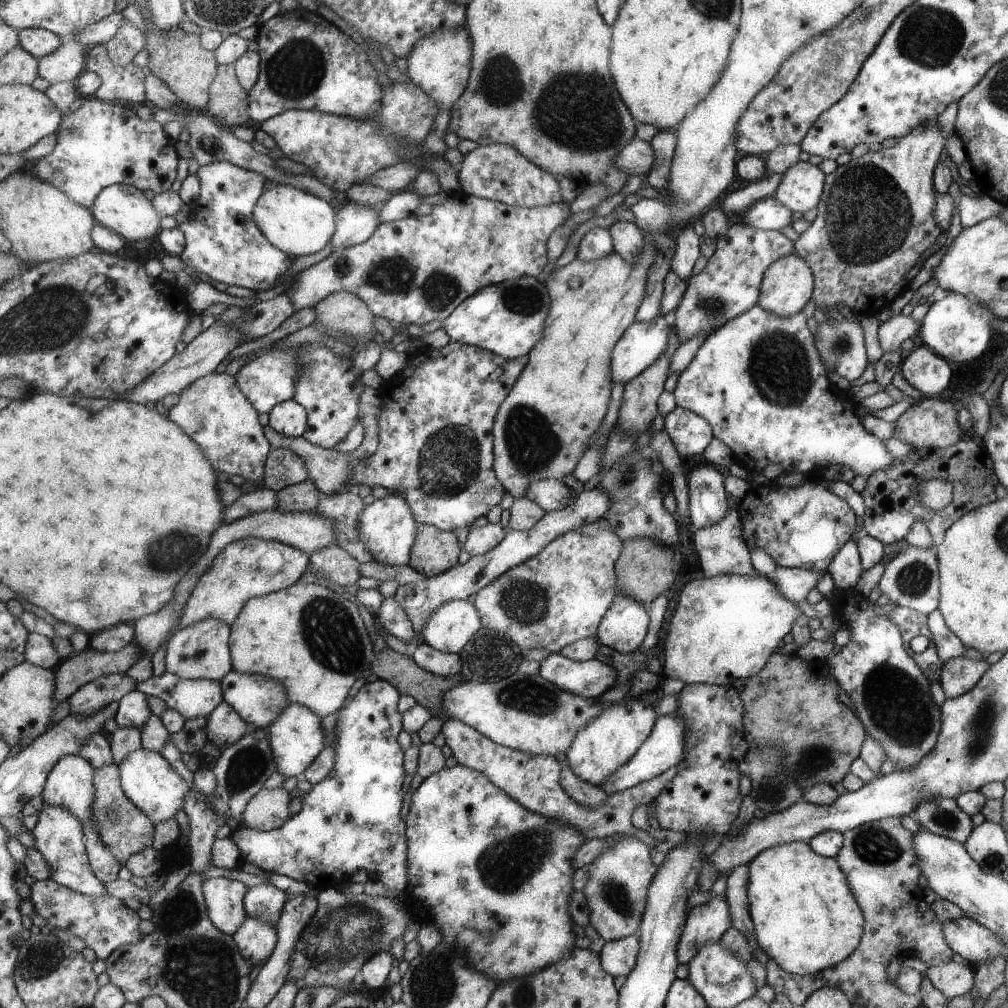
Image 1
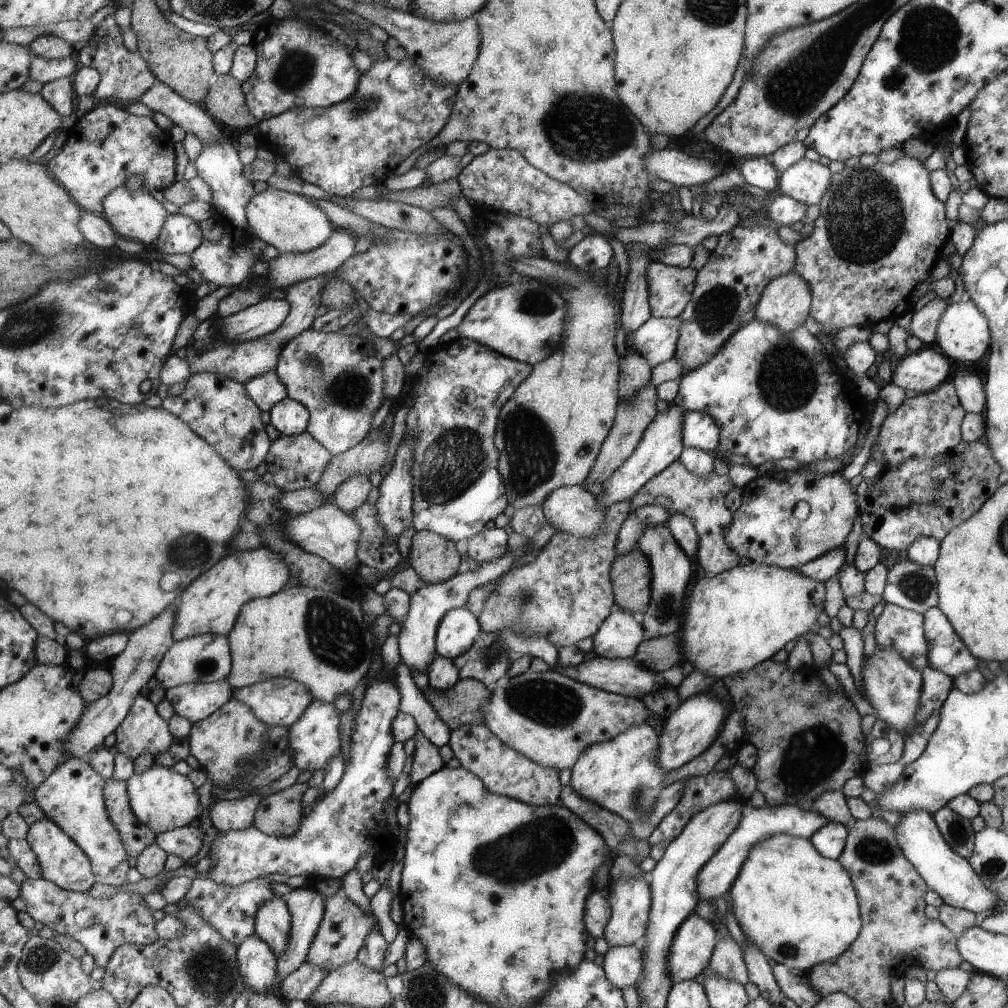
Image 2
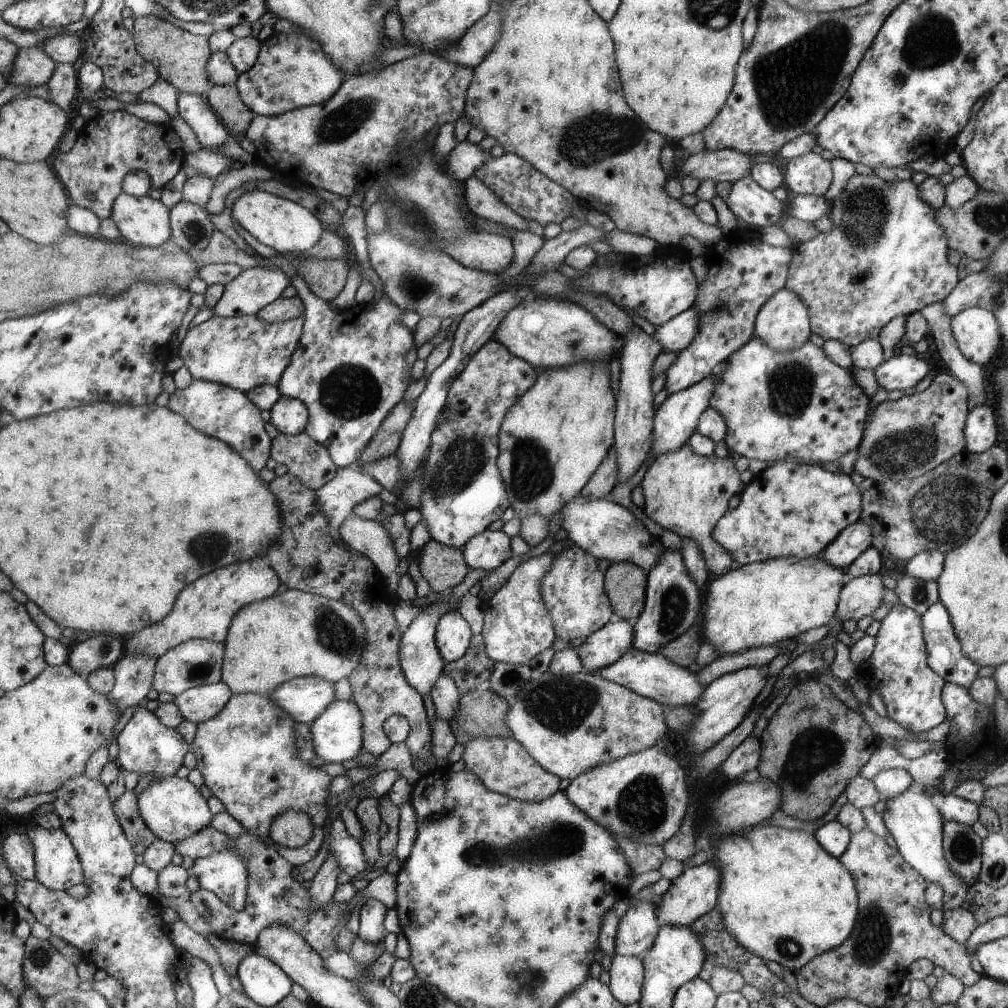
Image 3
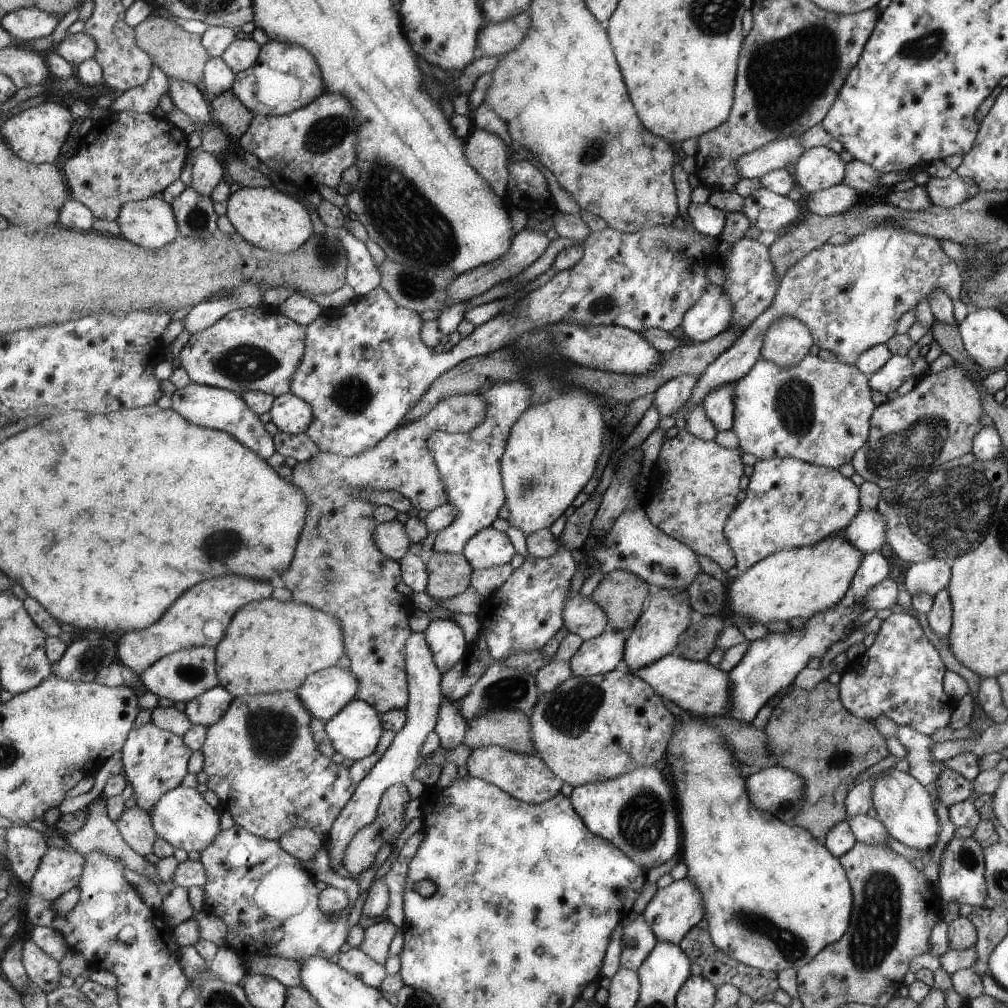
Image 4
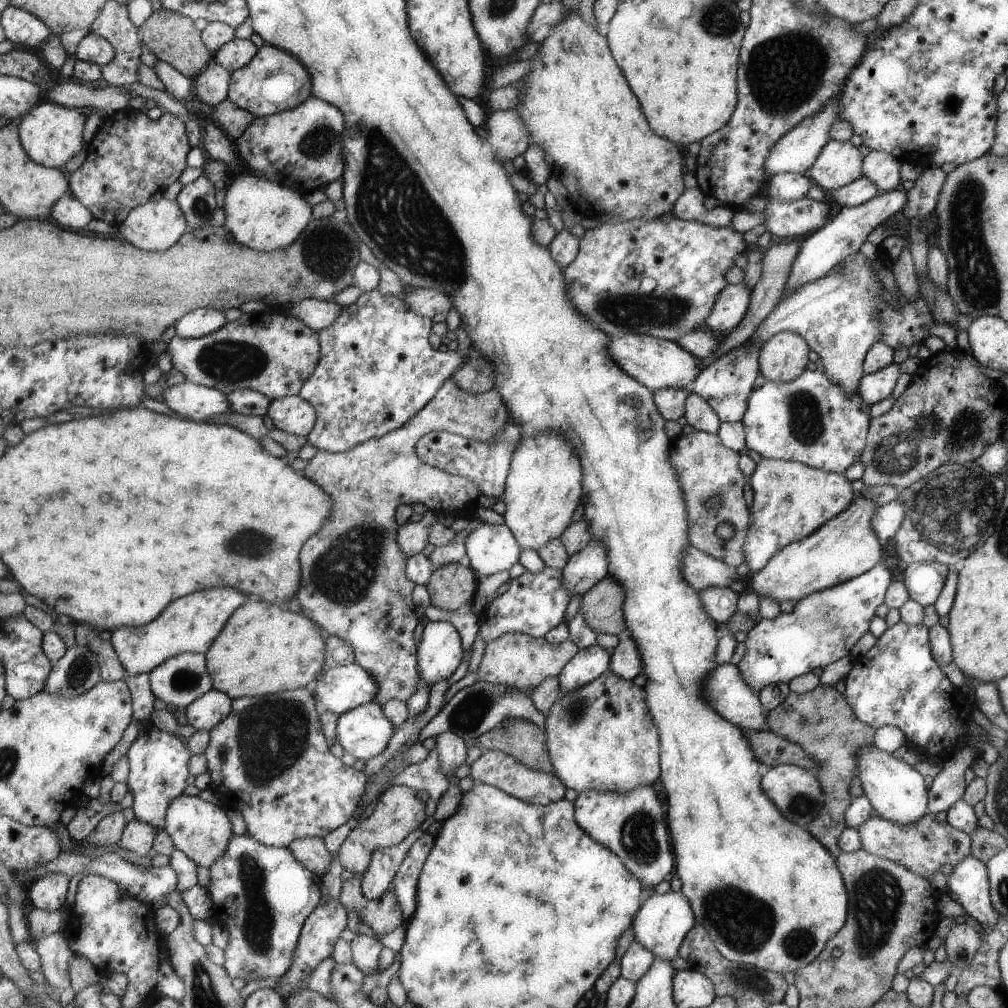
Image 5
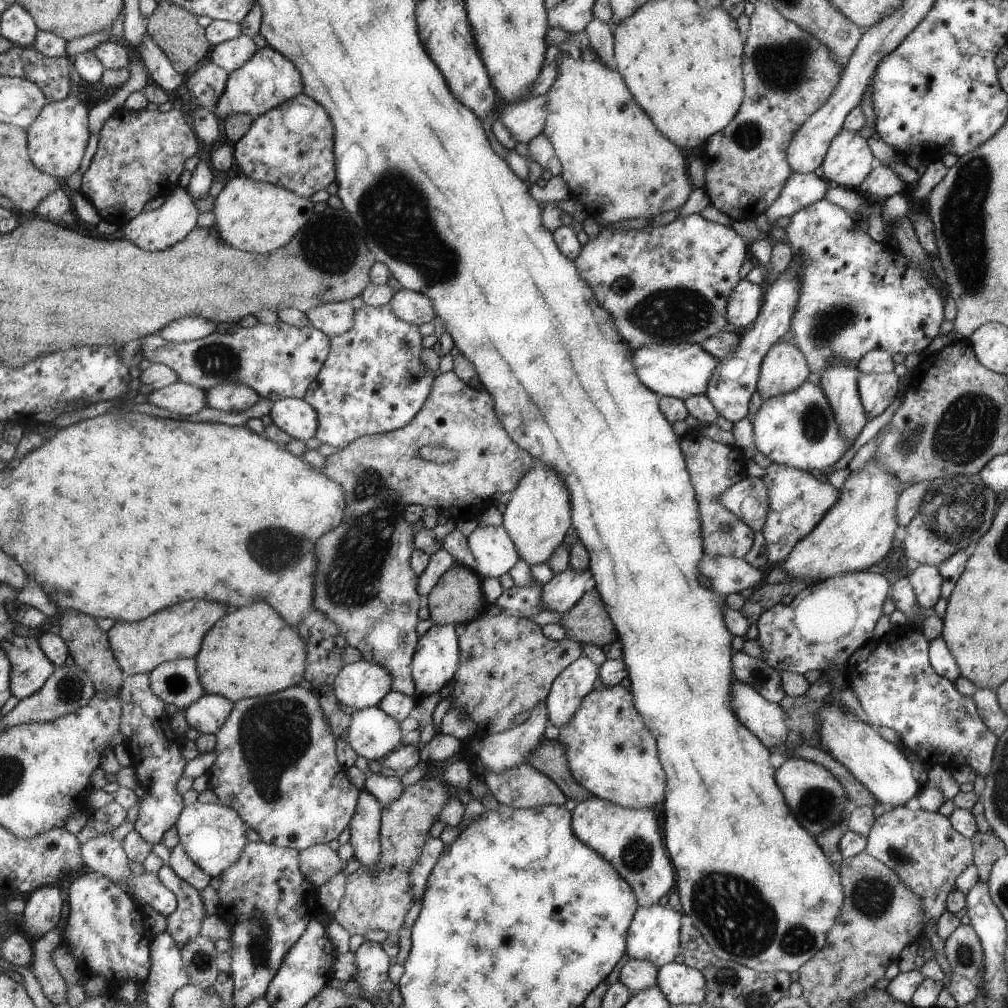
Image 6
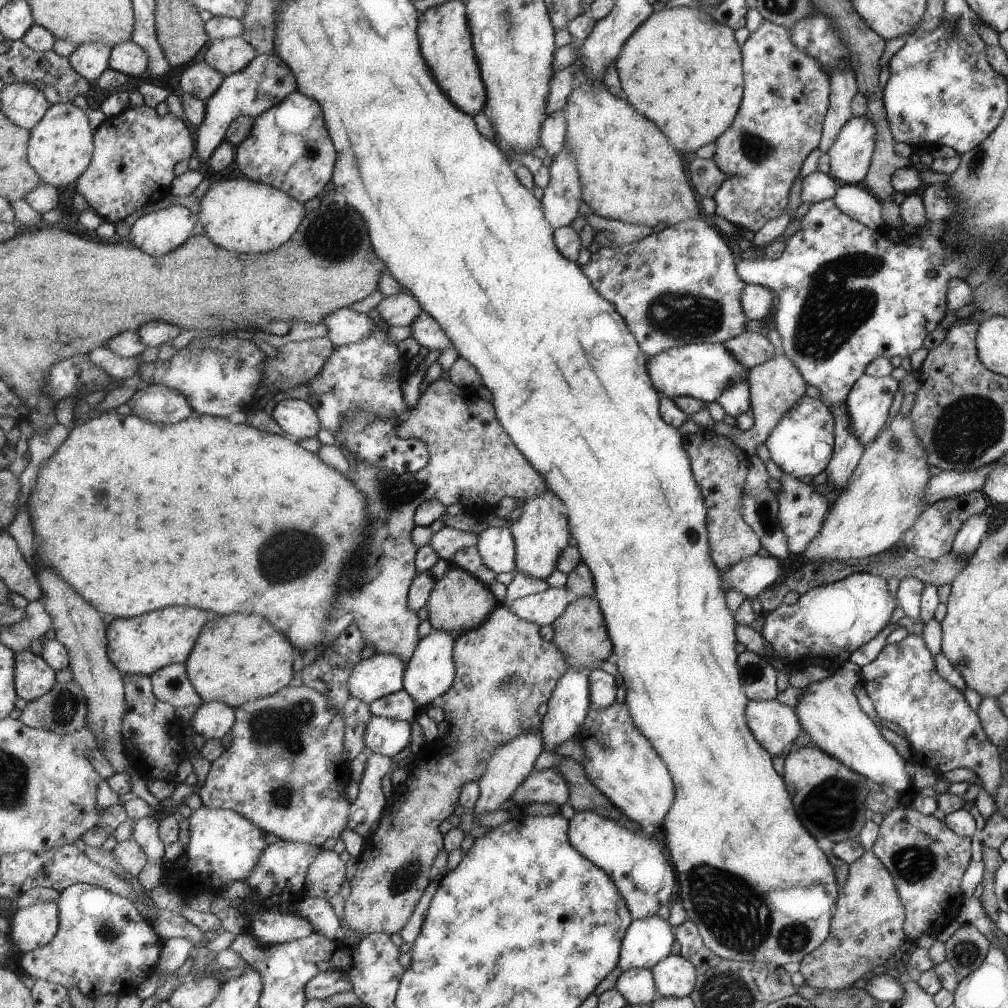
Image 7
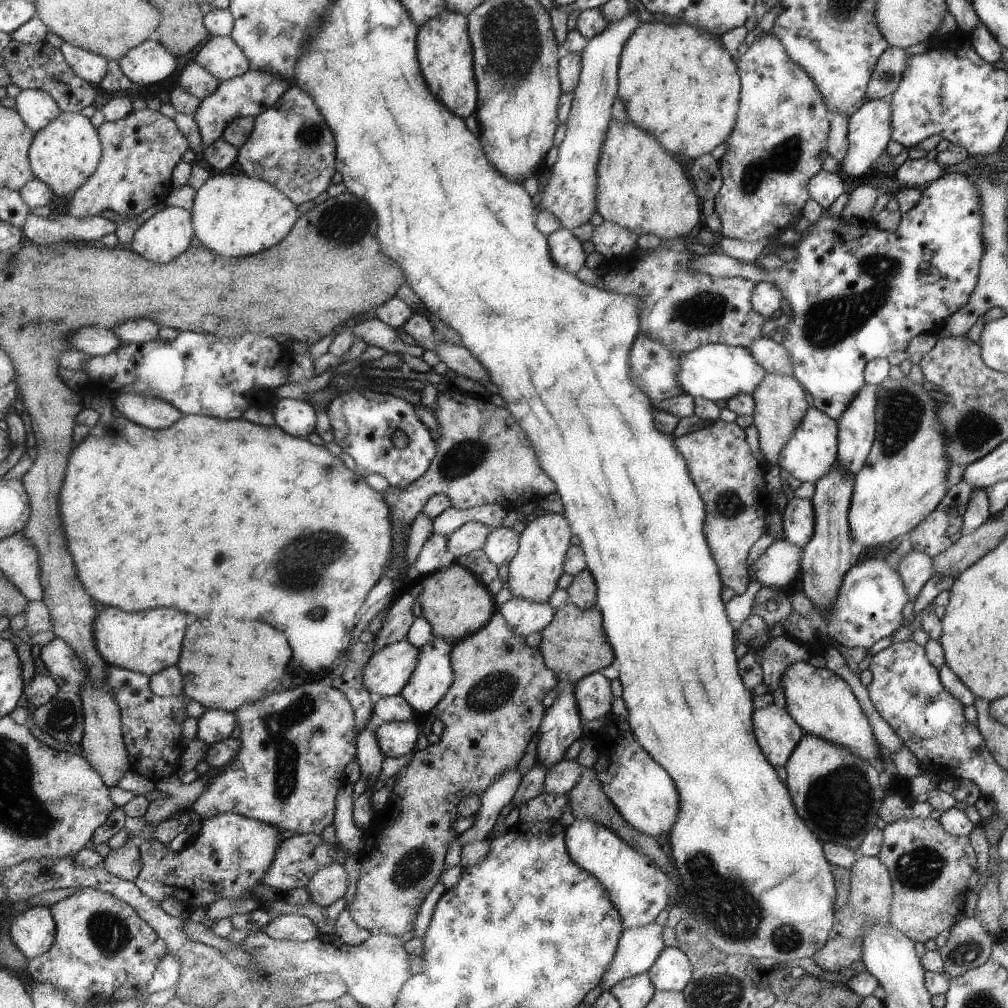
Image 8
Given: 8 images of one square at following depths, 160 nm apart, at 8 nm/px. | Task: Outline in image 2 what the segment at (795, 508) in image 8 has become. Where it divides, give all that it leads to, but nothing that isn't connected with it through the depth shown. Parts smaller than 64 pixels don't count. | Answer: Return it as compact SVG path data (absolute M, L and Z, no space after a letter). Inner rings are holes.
M772 470L742 488L740 506L733 512L733 520L724 532L724 540L739 558L797 570L825 552L843 547L843 540L858 515L855 494L839 471L821 474L803 470ZM799 500L809 506L809 513L803 520L791 514Z

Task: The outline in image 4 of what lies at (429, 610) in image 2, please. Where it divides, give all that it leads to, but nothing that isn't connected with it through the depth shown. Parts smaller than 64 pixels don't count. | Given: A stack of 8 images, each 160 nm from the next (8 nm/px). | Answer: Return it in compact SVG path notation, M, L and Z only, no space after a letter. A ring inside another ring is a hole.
M425 631L413 632L408 638L405 654L410 686L410 701L406 708L408 712L407 724L396 733L381 760L377 762L369 776L358 784L356 794L352 796L347 806L341 811L339 818L337 818L336 823L329 832L327 841L329 842L330 851L328 856L330 858L330 867L335 872L337 866L342 864L346 848L356 837L356 834L377 818L380 802L388 788L397 783L409 784L413 780L413 772L419 768L423 745L429 734L435 731L438 725L440 710L445 701L441 686L444 674L442 670L439 670L435 662Z

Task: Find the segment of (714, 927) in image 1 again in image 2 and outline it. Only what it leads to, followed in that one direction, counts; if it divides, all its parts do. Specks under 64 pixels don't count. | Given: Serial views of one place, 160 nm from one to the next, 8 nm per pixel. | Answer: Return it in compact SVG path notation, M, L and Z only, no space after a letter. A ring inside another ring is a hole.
M694 912L677 928L667 956L672 984L693 979L711 962L711 950L717 941L716 929Z

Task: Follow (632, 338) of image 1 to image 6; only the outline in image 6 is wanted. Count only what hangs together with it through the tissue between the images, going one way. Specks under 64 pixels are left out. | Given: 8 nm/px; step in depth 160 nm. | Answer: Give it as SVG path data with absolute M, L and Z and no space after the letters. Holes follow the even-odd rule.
M741 279L728 296L728 304L725 316L729 324L733 324L739 330L745 329L758 315L763 300L763 292L758 284Z

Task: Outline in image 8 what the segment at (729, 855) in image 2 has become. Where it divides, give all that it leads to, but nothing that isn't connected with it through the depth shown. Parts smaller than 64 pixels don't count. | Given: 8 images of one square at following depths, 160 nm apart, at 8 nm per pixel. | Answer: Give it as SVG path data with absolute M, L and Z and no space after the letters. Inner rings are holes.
M656 923L627 929L618 941L619 946L600 984L610 989L622 978L647 971L665 948L661 939L664 930Z

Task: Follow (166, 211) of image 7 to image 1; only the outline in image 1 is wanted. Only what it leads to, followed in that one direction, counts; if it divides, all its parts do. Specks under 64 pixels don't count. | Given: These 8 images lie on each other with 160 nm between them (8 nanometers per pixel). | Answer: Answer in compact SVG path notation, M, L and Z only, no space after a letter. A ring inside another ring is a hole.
M115 183L101 191L91 209L96 216L97 223L104 224L112 231L118 232L126 240L141 242L141 240L149 240L149 238L153 238L157 234L159 235L159 230L162 230L162 216L152 201L145 196L143 189L133 185Z

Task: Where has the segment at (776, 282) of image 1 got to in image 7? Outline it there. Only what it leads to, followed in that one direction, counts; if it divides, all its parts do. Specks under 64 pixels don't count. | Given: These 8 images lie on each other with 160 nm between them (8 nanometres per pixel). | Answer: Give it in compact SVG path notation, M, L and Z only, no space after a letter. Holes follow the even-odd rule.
M775 355L772 359L751 367L746 374L750 396L750 408L753 414L753 424L748 430L740 430L736 426L725 424L720 420L713 422L712 428L717 434L727 436L736 446L755 455L757 447L764 444L772 428L778 420L793 406L801 396L805 395L805 380L798 368L785 355Z

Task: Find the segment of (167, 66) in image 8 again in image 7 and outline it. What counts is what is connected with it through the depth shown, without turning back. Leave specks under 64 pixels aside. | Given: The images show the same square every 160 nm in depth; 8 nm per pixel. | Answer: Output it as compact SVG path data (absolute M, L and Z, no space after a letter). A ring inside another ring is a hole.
M127 41L112 48L110 67L133 79L145 76L149 66L149 55L135 41Z

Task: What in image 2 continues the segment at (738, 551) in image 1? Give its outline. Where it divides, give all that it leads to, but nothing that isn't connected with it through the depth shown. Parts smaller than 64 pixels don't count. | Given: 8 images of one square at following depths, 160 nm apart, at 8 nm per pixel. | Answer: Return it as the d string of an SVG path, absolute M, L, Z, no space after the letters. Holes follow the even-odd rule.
M675 459L663 471L652 476L636 494L631 496L629 504L631 508L637 508L643 505L662 506L671 515L683 514L692 522L695 532L698 536L697 564L701 570L709 577L717 573L729 570L739 562L739 556L734 553L724 540L724 532L728 530L731 520L731 512L723 504L725 492L729 492L735 487L727 475L709 473L706 477L699 478L688 469L684 464Z

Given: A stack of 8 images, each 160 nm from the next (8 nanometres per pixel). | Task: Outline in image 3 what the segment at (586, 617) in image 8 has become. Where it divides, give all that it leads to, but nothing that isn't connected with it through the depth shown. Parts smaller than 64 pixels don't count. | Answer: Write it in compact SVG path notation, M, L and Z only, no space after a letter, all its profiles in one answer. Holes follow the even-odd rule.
M630 562L611 563L605 572L604 591L611 600L615 618L636 617L644 608L647 576Z

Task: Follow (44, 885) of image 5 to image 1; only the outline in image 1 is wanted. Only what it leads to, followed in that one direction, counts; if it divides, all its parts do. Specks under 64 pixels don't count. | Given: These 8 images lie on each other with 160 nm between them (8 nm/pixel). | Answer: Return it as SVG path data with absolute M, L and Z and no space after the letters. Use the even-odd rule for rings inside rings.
M44 803L32 830L35 848L49 861L52 878L60 885L84 895L100 897L107 894L104 882L90 865L88 848L84 839L86 828L75 813L59 805Z

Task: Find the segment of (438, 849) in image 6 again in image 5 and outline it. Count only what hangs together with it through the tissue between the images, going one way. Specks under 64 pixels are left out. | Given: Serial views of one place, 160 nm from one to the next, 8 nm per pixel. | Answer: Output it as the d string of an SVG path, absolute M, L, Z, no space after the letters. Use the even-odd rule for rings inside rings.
M427 831L408 852L400 871L393 880L392 888L397 893L404 920L409 922L417 910L420 874L433 850L436 837Z

